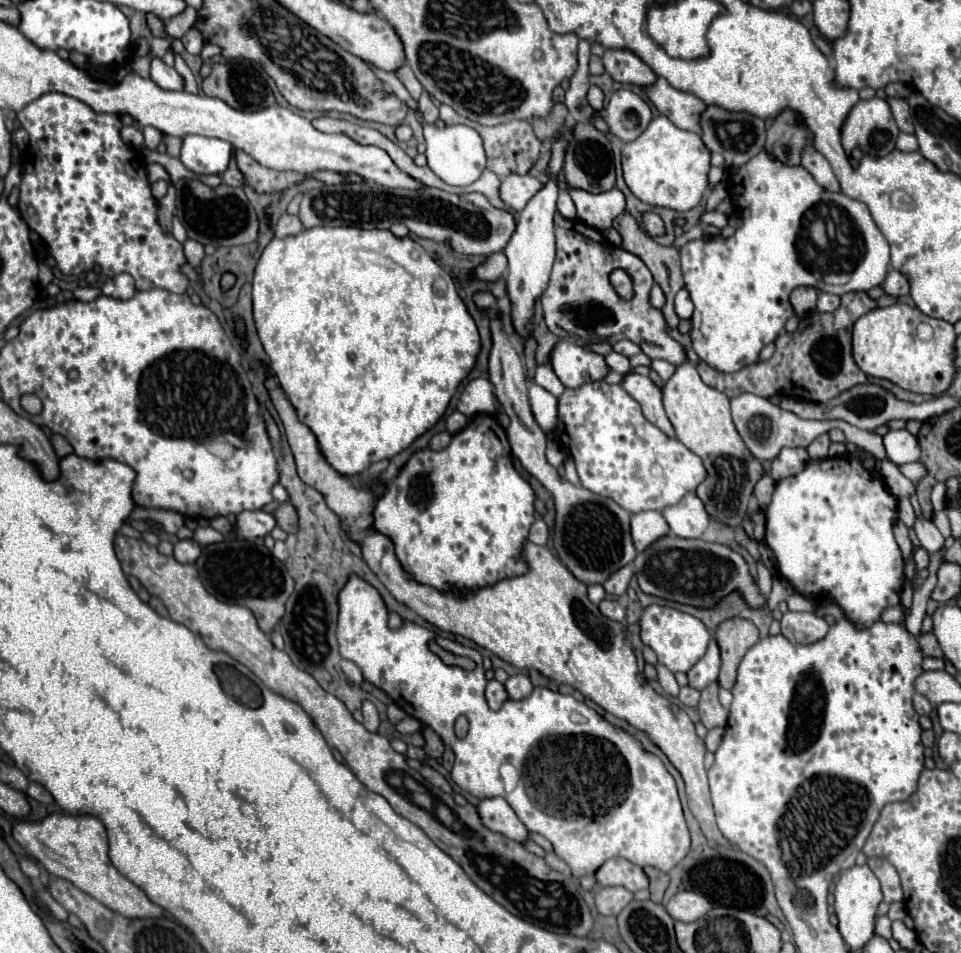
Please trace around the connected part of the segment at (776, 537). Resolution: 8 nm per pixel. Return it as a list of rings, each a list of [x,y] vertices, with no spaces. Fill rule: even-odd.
[[[850,455],[848,457],[834,457],[834,459],[820,459],[820,461],[810,461],[800,473],[792,475],[792,477],[786,477],[782,481],[776,483],[776,489],[774,489],[774,495],[772,495],[772,501],[766,509],[766,545],[774,551],[776,555],[776,561],[778,561],[778,575],[782,579],[786,579],[788,583],[792,583],[792,587],[804,595],[806,599],[830,599],[834,601],[836,605],[840,605],[846,613],[846,617],[856,623],[856,625],[862,625],[862,627],[870,627],[874,621],[880,619],[880,613],[886,609],[886,607],[892,607],[892,605],[898,605],[900,603],[900,591],[902,591],[902,585],[904,585],[904,561],[902,561],[902,555],[900,555],[900,549],[894,541],[894,535],[892,535],[892,525],[894,521],[898,519],[898,509],[896,509],[896,499],[886,491],[882,479],[872,473],[872,471],[866,471],[860,463],[860,459],[856,455]]]

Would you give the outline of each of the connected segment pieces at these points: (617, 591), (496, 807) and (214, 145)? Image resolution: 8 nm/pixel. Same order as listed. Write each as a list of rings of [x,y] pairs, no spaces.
[[[628,565],[628,567],[622,567],[620,571],[612,573],[612,575],[602,583],[602,587],[606,589],[606,593],[622,597],[622,595],[626,593],[626,589],[628,589],[628,581],[630,581],[630,577],[632,577],[632,567]]]
[[[502,797],[482,799],[476,805],[476,811],[478,811],[482,823],[490,831],[502,833],[502,835],[506,835],[508,839],[514,839],[514,841],[522,841],[522,843],[526,841],[528,831],[526,831],[524,823],[516,817],[512,807],[506,803],[506,799],[502,799]]]
[[[186,135],[180,151],[180,161],[196,175],[222,175],[230,163],[232,145],[222,139]]]

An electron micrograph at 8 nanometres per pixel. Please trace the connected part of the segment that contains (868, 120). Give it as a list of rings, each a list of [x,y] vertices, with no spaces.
[[[874,97],[858,101],[844,119],[840,139],[846,155],[860,149],[864,155],[884,157],[894,151],[898,127],[890,115],[890,107],[884,99]]]

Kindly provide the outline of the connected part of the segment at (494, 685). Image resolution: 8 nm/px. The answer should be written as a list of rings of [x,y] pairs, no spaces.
[[[494,679],[488,681],[488,687],[486,687],[486,701],[488,701],[488,707],[490,707],[492,711],[498,711],[506,699],[508,699],[508,695],[506,695],[504,685],[498,683],[498,681],[494,681]]]

